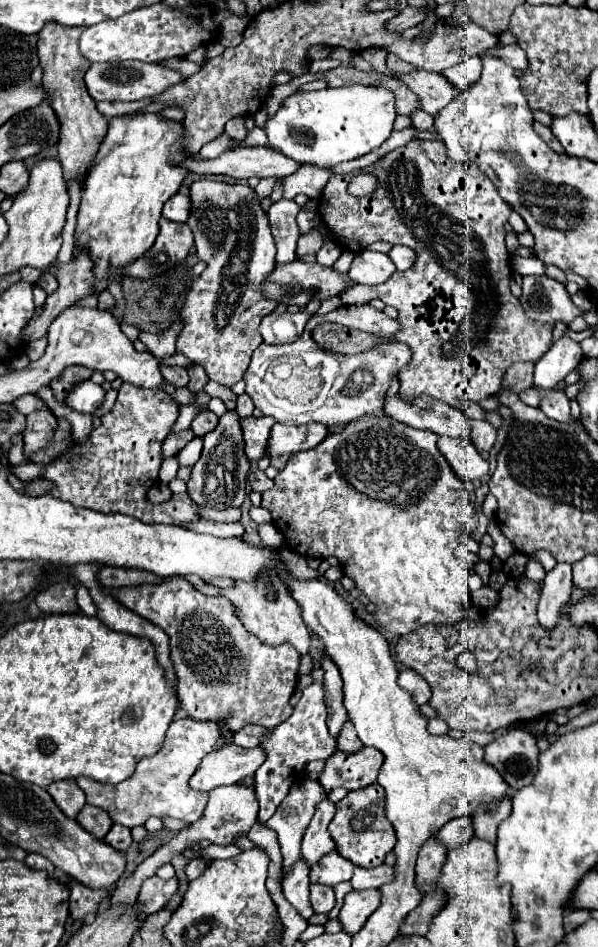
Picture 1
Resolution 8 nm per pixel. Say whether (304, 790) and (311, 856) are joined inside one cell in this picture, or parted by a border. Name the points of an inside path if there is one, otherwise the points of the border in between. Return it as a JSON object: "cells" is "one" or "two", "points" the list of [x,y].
{"cells":"two","points":[[302,858],[302,836],[305,834],[306,828],[309,826],[310,820],[313,818],[316,806],[327,795]]}

